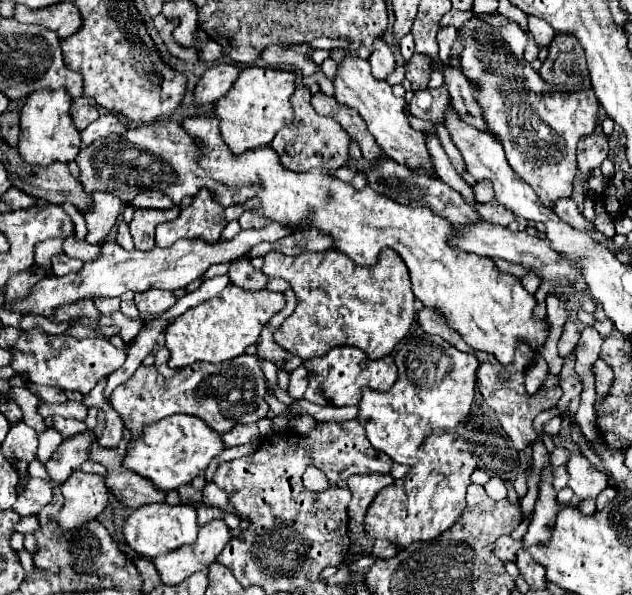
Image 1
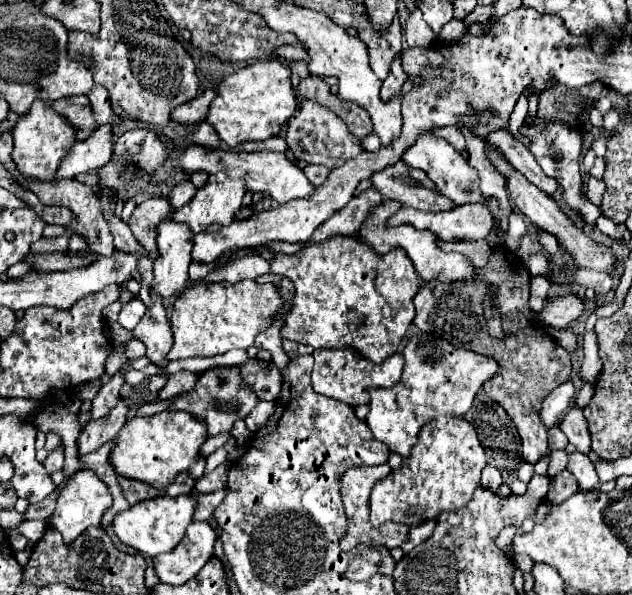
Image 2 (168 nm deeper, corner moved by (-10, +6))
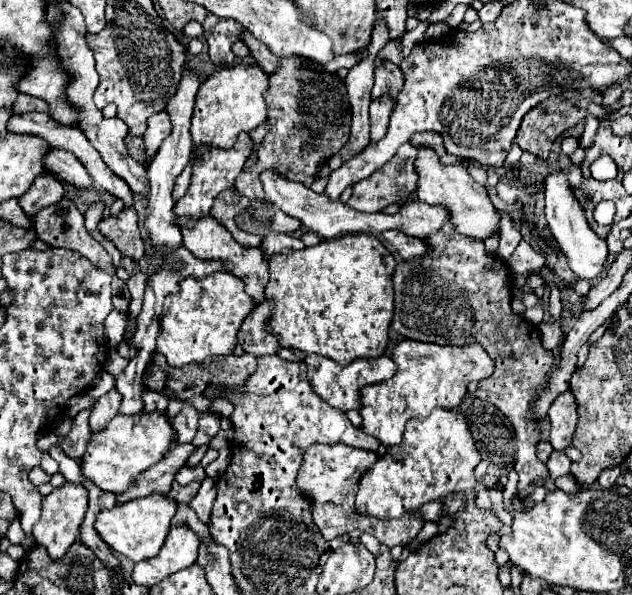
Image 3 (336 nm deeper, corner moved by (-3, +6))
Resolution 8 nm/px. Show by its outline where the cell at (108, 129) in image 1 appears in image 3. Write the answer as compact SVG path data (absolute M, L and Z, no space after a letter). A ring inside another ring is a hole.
M45 171L37 177L37 181L33 181L31 189L19 197L19 203L29 217L35 217L35 213L41 207L57 203L63 197L63 193L65 193L63 183L53 173Z

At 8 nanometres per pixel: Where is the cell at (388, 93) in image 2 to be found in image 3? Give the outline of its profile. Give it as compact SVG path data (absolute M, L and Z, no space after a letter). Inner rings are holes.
M389 95L371 101L371 143L385 137L389 129L389 117L393 111L393 99Z

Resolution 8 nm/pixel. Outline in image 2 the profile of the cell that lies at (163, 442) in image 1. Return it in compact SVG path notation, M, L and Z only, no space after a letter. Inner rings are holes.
M164 411L152 417L132 417L116 435L108 461L116 475L164 489L164 485L172 483L178 473L186 471L200 459L200 447L206 437L204 423L196 421L196 417L184 411Z

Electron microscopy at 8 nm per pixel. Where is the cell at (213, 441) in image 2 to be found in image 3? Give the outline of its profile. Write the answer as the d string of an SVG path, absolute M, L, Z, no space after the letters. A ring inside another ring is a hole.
M177 443L175 449L171 449L157 465L149 467L147 471L143 471L139 475L135 487L117 495L117 503L125 503L129 499L139 499L139 497L151 495L151 493L167 495L177 471L185 465L189 455L195 451L197 451L197 447L193 443Z

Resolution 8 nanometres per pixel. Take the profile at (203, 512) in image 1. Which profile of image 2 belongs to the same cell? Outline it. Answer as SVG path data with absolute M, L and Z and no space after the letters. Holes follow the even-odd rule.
M220 489L220 491L214 491L214 493L208 493L208 495L202 495L198 491L192 491L192 497L196 501L196 511L194 511L194 519L198 521L208 521L212 525L212 513L214 509L222 503L226 491Z

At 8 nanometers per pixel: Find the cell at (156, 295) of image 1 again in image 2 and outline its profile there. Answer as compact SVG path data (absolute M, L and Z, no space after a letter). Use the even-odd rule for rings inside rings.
M172 215L156 225L158 257L154 259L152 291L172 301L188 283L188 265L192 261L194 233L186 223L176 223Z

